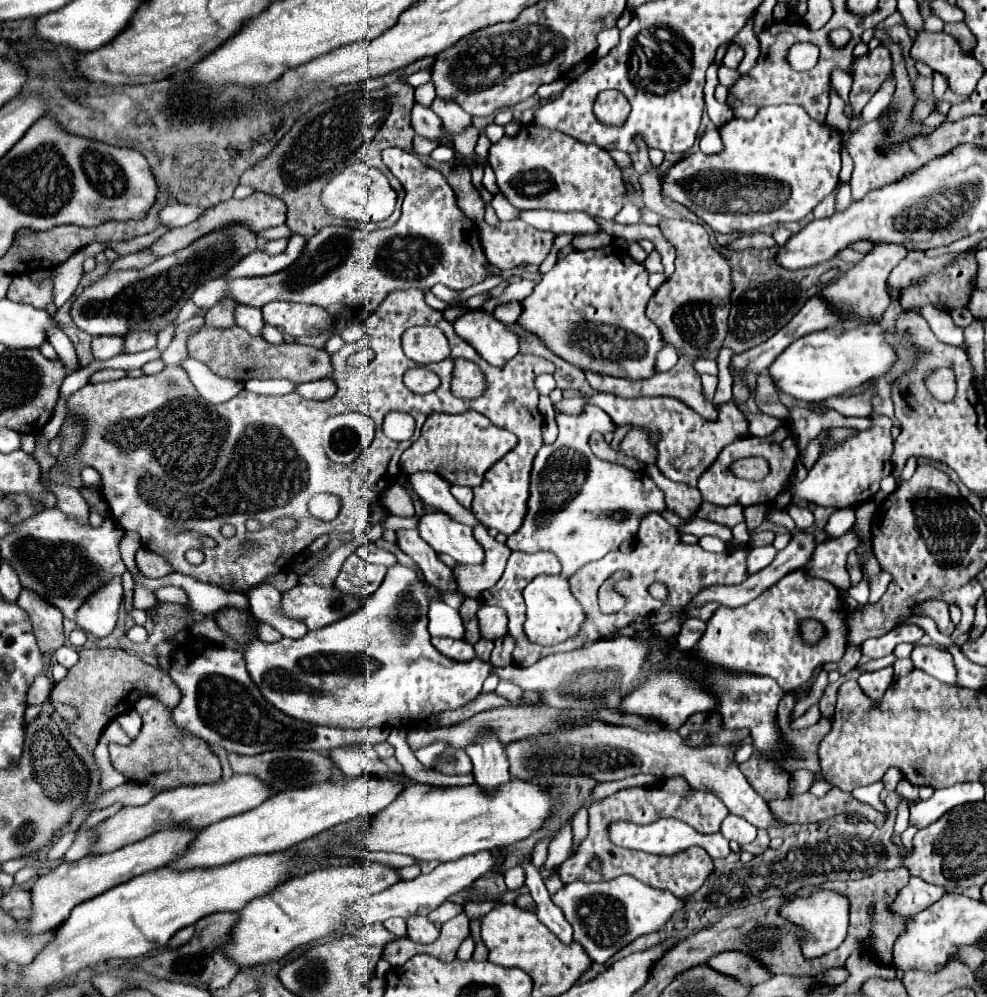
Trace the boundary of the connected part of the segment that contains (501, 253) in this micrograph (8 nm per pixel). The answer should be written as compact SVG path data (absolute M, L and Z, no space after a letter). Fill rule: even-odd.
M515 219L515 221L499 221L497 225L489 225L485 221L479 223L479 233L481 233L481 243L485 249L485 255L489 257L489 261L493 265L497 265L499 269L513 269L521 263L531 263L531 265L541 265L547 255L553 249L555 243L555 233L545 233L539 229L533 229L531 225L525 225L523 221Z

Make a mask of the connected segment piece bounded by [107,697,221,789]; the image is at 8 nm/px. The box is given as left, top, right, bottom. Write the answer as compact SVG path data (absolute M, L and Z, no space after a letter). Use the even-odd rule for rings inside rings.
M143 697L135 703L135 711L143 719L139 735L129 745L109 743L111 765L121 771L129 781L149 783L157 789L181 787L181 785L205 785L221 779L221 763L211 753L209 745L191 733L179 729L171 719L171 709L155 697Z

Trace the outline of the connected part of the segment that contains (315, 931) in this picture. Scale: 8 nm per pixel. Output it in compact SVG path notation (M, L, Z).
M369 863L367 867L361 867L361 865L327 867L327 869L305 873L301 877L291 877L289 881L279 885L269 897L255 897L255 901L249 901L249 905L245 905L245 909L237 911L237 925L233 925L233 941L229 941L229 957L233 957L233 961L237 961L239 969L265 967L273 961L281 961L293 949L313 943L313 941L333 933L345 919L347 905L351 905L353 901L357 901L361 897L381 893L383 889L391 887L397 881L401 881L401 877L393 869L379 865L379 863Z

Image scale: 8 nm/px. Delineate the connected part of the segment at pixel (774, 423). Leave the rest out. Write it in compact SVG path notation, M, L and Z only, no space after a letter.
M746 413L745 416L749 421L749 431L751 435L757 435L757 437L763 437L763 435L769 435L773 433L775 429L779 429L781 425L785 425L787 421L785 419L777 419L764 413Z

